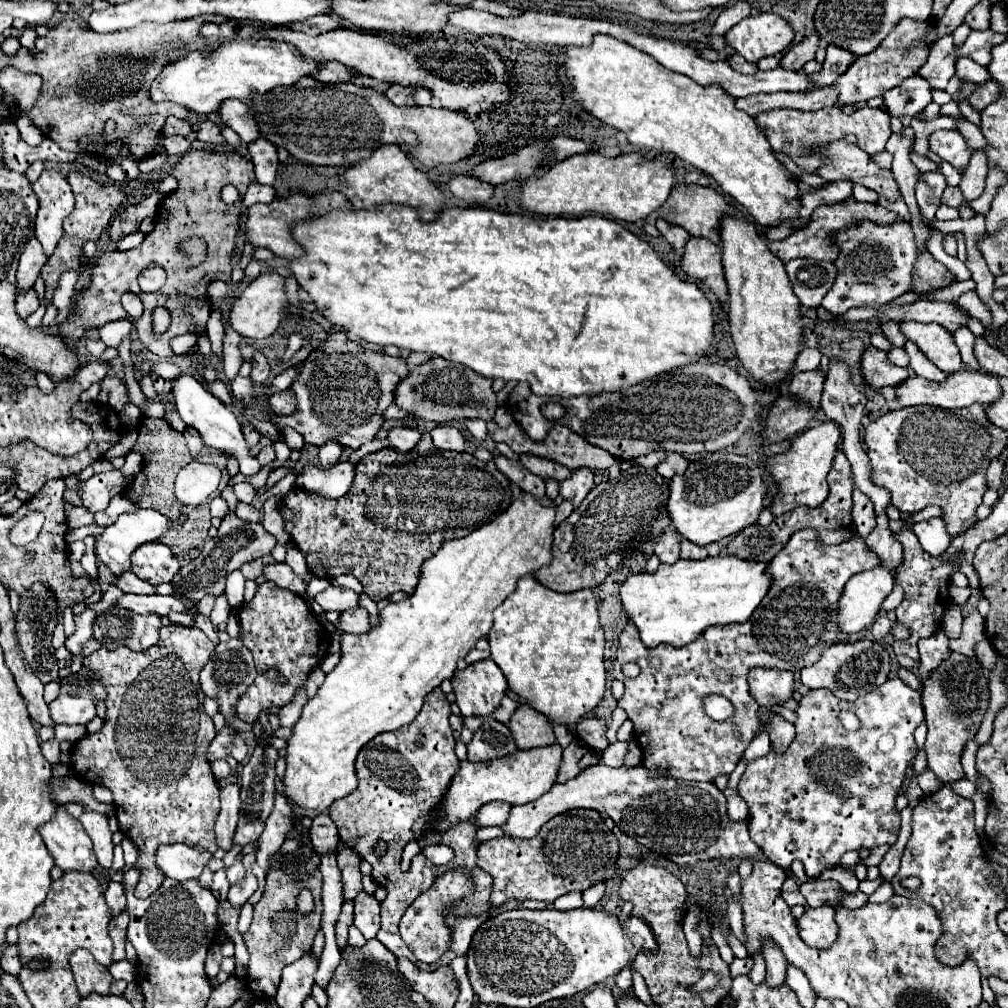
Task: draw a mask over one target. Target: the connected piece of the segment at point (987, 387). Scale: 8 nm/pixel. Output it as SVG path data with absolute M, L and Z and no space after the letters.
M972 369L966 371L958 371L948 375L944 381L928 381L924 377L914 375L914 371L910 371L910 375L898 383L896 387L896 401L902 407L910 407L910 405L936 405L942 409L958 409L958 407L968 407L972 403L980 403L980 405L990 405L994 399L998 399L1000 395L1000 387L998 387L998 379L994 375L986 375L986 373L978 373Z

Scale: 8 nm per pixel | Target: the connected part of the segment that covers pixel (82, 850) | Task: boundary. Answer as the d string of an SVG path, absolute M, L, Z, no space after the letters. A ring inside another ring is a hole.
M58 807L54 817L44 823L38 833L42 835L54 863L62 871L94 871L96 855L92 851L92 841L86 835L82 823Z

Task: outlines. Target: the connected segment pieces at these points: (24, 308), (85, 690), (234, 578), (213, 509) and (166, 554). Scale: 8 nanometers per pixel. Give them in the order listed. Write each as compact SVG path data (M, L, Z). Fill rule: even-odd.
M34 289L26 291L26 295L18 295L18 299L16 299L16 313L18 313L20 319L26 319L38 307L40 307L40 301L38 301L38 295L36 295Z
M86 667L76 675L68 675L66 679L60 681L62 691L56 701L48 703L50 707L50 717L56 725L66 723L66 725L86 725L94 715L94 699L106 699L106 689Z
M234 571L232 575L228 575L228 581L226 581L226 599L228 599L228 605L230 609L236 609L240 607L240 603L244 601L242 595L244 595L244 575L240 571Z
M220 497L212 499L212 501L210 501L210 513L212 513L212 517L220 517L220 519L224 519L226 513L228 513L228 505L226 505L226 501L220 499Z
M144 543L132 555L130 571L150 585L168 583L178 569L178 559L172 555L170 547L162 543Z

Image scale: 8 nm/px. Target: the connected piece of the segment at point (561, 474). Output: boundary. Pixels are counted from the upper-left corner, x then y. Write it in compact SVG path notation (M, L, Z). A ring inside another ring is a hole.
M522 455L520 457L522 465L532 471L534 475L542 477L542 479L556 479L556 481L564 481L572 475L570 469L566 467L560 467L558 463L550 461L550 459L542 459L542 457L536 457L536 455Z

